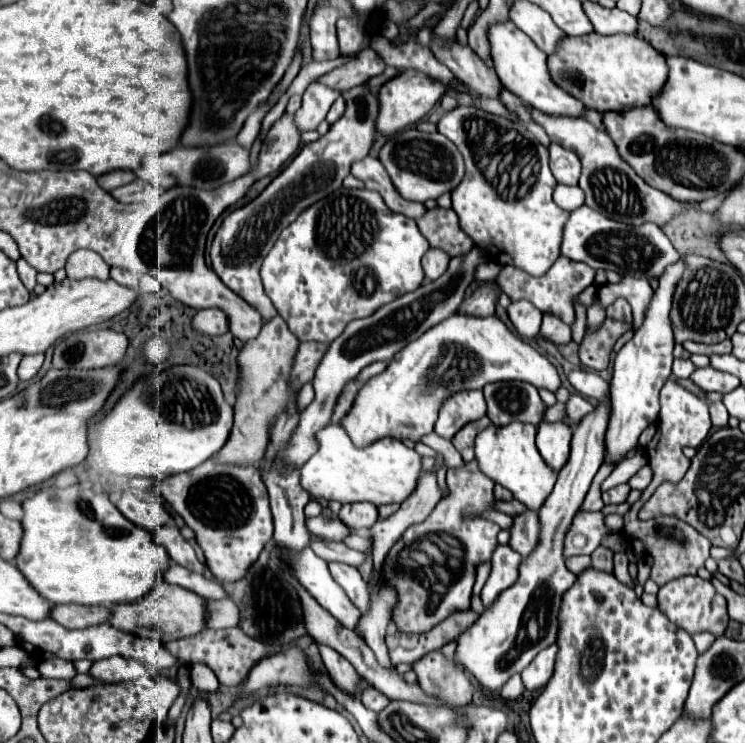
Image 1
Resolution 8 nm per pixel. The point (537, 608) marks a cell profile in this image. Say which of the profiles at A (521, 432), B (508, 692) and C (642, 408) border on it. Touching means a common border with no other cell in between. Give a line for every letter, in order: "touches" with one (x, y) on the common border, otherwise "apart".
A: touches (550, 493)
B: touches (507, 680)
C: touches (606, 431)

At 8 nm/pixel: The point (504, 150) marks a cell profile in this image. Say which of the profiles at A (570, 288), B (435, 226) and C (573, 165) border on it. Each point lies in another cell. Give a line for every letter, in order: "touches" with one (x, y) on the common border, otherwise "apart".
A: touches (532, 274)
B: touches (461, 228)
C: touches (550, 167)

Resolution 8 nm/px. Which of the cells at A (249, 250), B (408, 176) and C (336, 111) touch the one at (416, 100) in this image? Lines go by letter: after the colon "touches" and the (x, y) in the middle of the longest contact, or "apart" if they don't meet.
A: touches (377, 114)
B: touches (401, 130)
C: apart

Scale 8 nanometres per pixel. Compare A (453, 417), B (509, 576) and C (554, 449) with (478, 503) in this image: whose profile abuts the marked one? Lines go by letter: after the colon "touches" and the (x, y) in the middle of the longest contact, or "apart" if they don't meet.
A: apart
B: touches (492, 551)
C: apart

